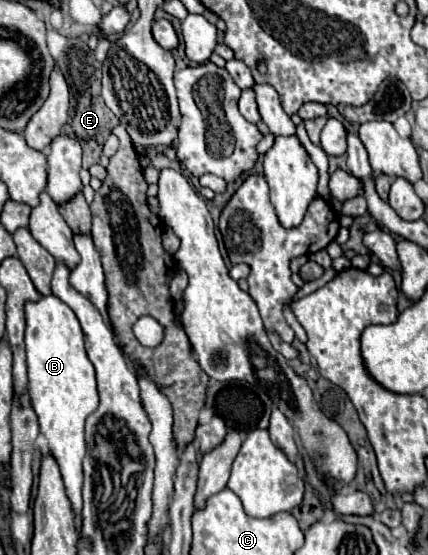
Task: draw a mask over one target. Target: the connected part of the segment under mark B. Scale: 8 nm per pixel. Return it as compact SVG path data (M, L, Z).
M42 296L38 302L26 304L26 364L28 364L28 394L32 400L32 408L38 416L40 434L48 440L48 454L54 456L54 460L60 466L66 494L72 502L76 528L80 532L82 528L82 460L86 454L84 446L84 420L98 408L98 392L96 392L96 378L94 378L94 366L86 356L84 350L84 334L82 328L74 316L74 312L56 296Z

